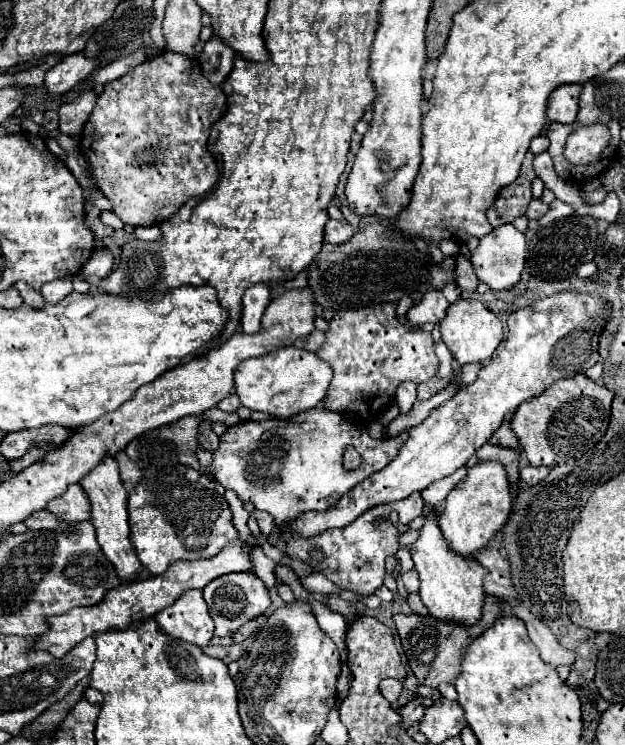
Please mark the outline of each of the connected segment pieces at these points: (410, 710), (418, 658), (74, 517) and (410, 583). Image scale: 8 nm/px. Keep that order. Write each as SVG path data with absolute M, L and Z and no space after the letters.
M412 696L402 708L400 708L400 716L402 716L402 726L410 728L412 724L416 724L422 716L424 716L424 706L418 700L418 696Z
M486 596L486 606L482 614L482 622L478 626L472 626L470 630L462 630L462 626L446 626L446 622L434 622L430 616L418 616L418 614L396 614L394 624L398 630L398 636L402 640L402 648L408 656L410 668L416 674L418 682L424 686L438 688L442 682L454 682L462 672L462 658L466 656L468 646L482 636L500 616L500 602L496 598Z
M80 484L68 486L68 490L62 496L54 498L46 510L56 514L62 522L82 522L92 518L88 494L82 490Z
M408 570L402 574L402 580L404 580L404 586L408 592L418 592L418 586L420 586L420 580L418 580L418 572L416 570Z

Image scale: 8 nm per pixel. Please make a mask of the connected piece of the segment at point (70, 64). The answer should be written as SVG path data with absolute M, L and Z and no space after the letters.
M70 54L64 56L54 68L50 68L44 76L44 88L48 92L48 98L62 96L64 92L72 90L82 78L86 78L94 68L98 66L96 60L82 58L82 54Z

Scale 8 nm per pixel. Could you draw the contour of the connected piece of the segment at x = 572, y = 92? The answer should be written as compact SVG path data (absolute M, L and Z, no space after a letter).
M566 84L554 90L548 102L548 120L560 122L560 124L572 124L578 114L578 98L580 98L582 86L580 84Z

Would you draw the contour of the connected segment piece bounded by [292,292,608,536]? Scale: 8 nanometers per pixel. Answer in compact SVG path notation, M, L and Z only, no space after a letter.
M560 292L510 314L506 346L478 372L476 382L460 388L446 404L432 410L420 426L410 428L408 440L386 468L346 492L334 508L302 514L294 520L292 530L300 536L314 536L328 528L342 528L372 506L408 498L412 492L454 474L522 402L536 398L558 378L582 374L598 362L598 336L606 318L608 306L600 298L576 292Z

